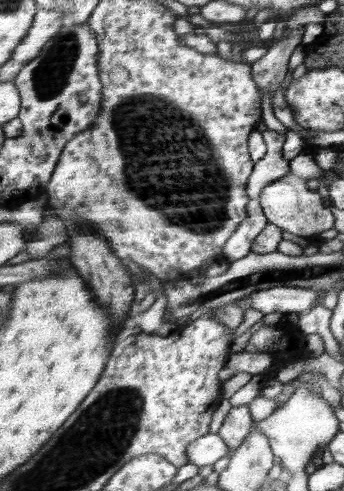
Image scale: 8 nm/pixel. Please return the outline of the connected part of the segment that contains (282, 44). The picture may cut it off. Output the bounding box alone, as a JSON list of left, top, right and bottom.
[252,27,305,101]

